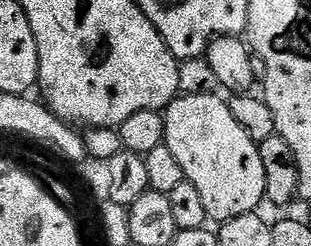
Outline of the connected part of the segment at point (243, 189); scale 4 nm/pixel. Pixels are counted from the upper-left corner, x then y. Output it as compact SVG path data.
M181 94L164 108L164 146L174 153L178 165L182 165L185 180L198 189L202 201L206 204L209 220L224 224L228 219L241 217L257 210L259 203L265 202L266 173L262 170L262 157L256 142L249 137L246 129L234 121L227 102L219 94L188 95Z

